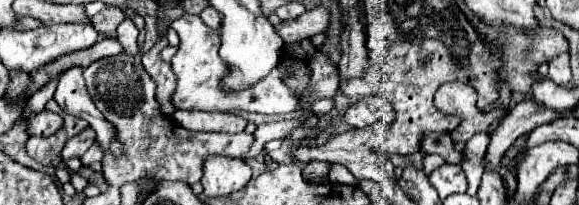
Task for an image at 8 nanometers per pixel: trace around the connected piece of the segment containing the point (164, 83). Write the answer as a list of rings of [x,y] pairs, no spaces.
[[[161,38],[147,54],[143,54],[143,66],[147,74],[157,82],[157,102],[161,102],[161,114],[173,118],[175,108],[171,104],[171,94],[175,90],[175,74],[171,72],[171,66],[159,58],[159,50],[165,46],[167,40]]]

